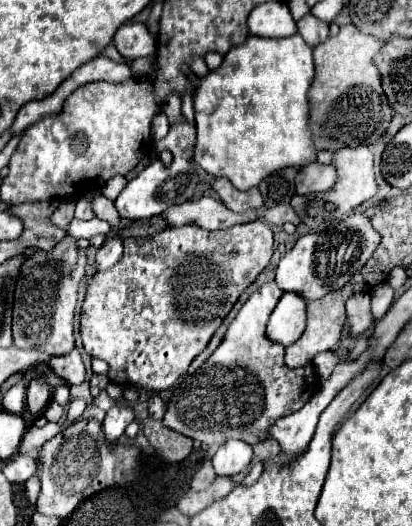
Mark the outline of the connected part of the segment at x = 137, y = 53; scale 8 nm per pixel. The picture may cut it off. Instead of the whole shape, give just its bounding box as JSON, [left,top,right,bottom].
[114,23,156,59]

